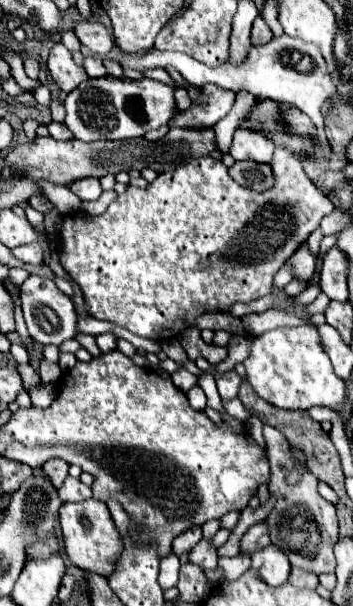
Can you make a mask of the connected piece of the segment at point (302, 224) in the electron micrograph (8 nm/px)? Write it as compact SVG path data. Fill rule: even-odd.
M275 148L271 168L275 186L257 194L235 184L227 166L207 156L159 174L147 188L129 186L101 216L91 216L83 210L65 214L57 230L59 264L81 286L89 314L123 326L137 336L161 342L177 338L185 328L193 328L199 314L227 312L235 302L267 296L275 272L319 226L321 218L335 208L307 178L291 150Z

